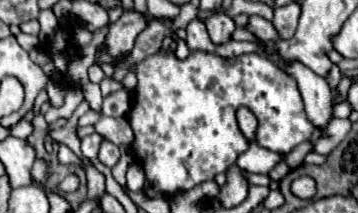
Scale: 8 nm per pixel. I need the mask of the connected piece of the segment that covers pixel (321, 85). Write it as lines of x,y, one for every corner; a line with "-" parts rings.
274,60
274,64
280,66
286,74
290,74
296,80
310,122
314,126
326,128
326,124
332,116
332,110
330,110
332,90
328,86
328,82
322,76
316,76
310,68
304,68
304,64
288,64
288,68
284,68
284,64
280,64
280,60

